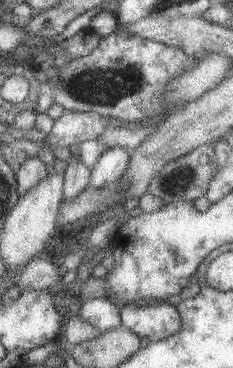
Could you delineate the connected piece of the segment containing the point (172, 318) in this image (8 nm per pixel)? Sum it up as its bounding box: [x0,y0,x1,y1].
[118,301,180,343]

